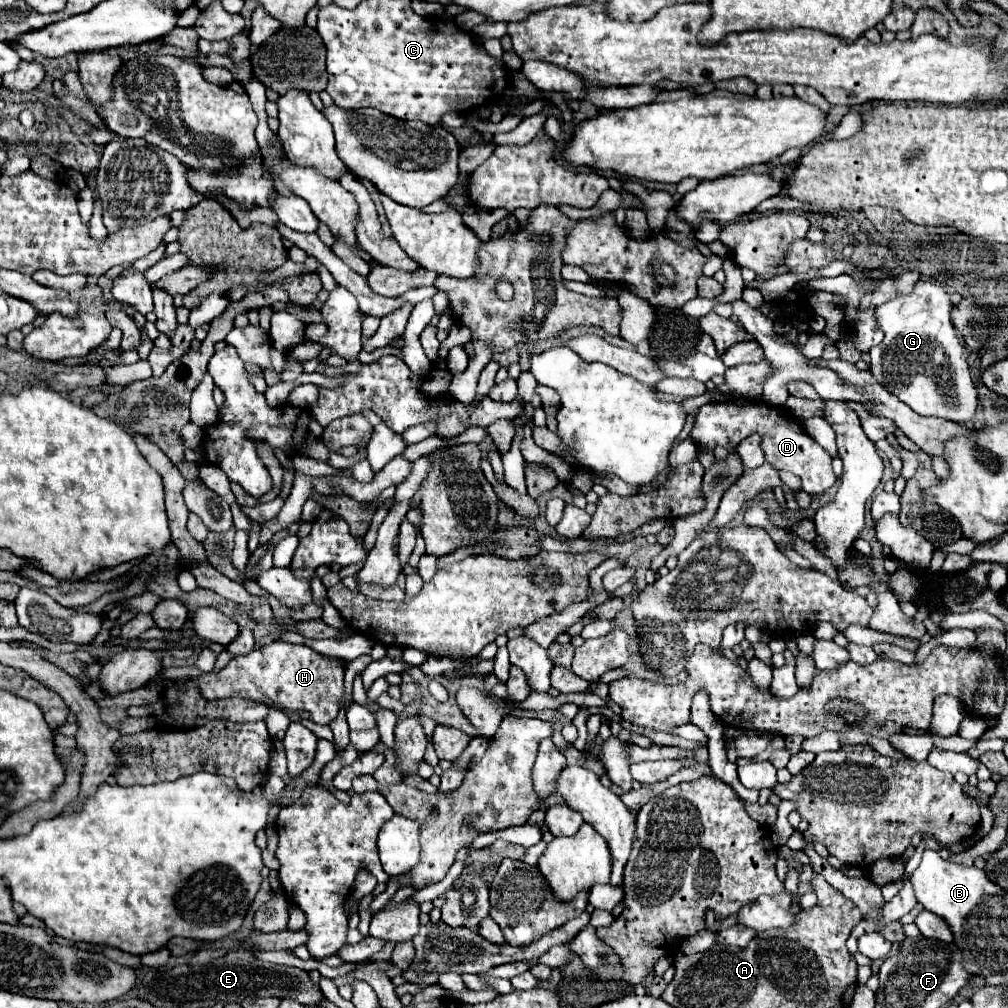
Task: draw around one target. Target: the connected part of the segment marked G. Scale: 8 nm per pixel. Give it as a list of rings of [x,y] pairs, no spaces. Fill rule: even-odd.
[[[919,280],[911,294],[877,308],[877,322],[885,332],[881,344],[869,352],[869,370],[893,396],[921,416],[969,422],[977,410],[977,390],[969,376],[965,348],[951,322],[951,300],[945,286]]]

